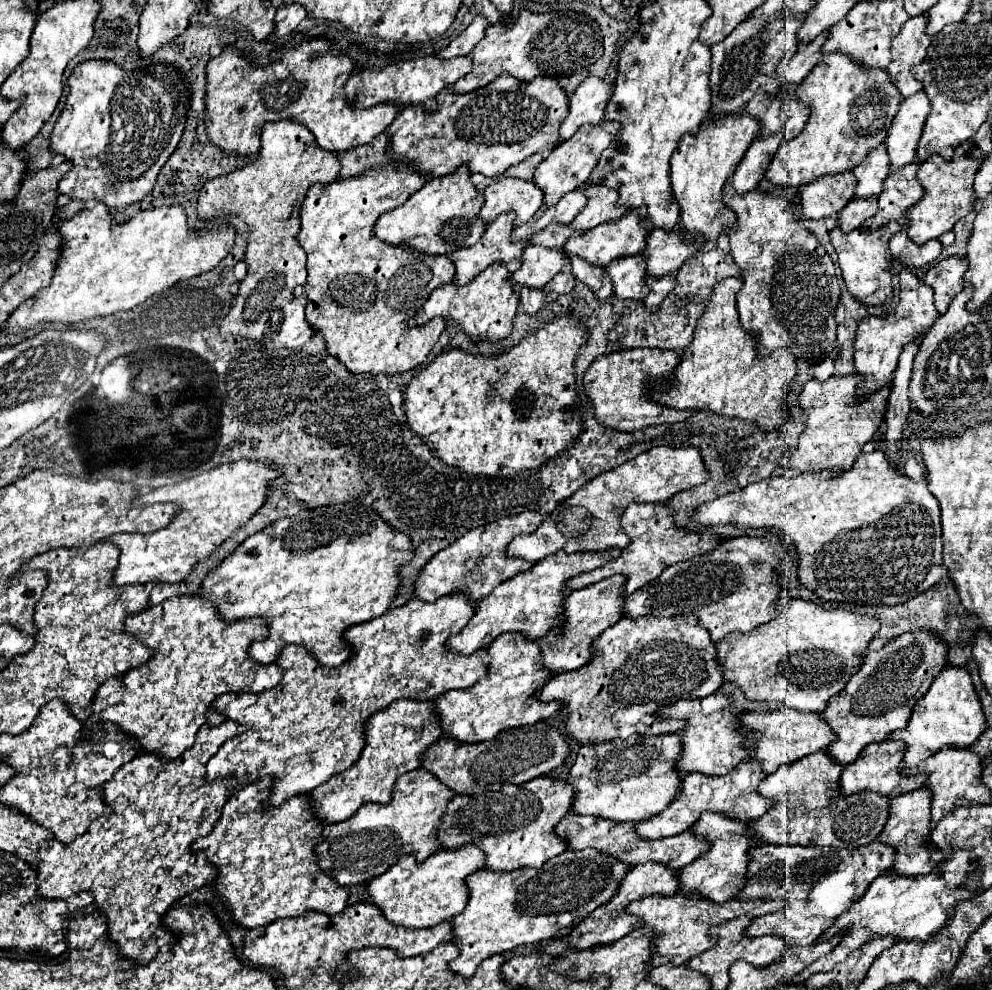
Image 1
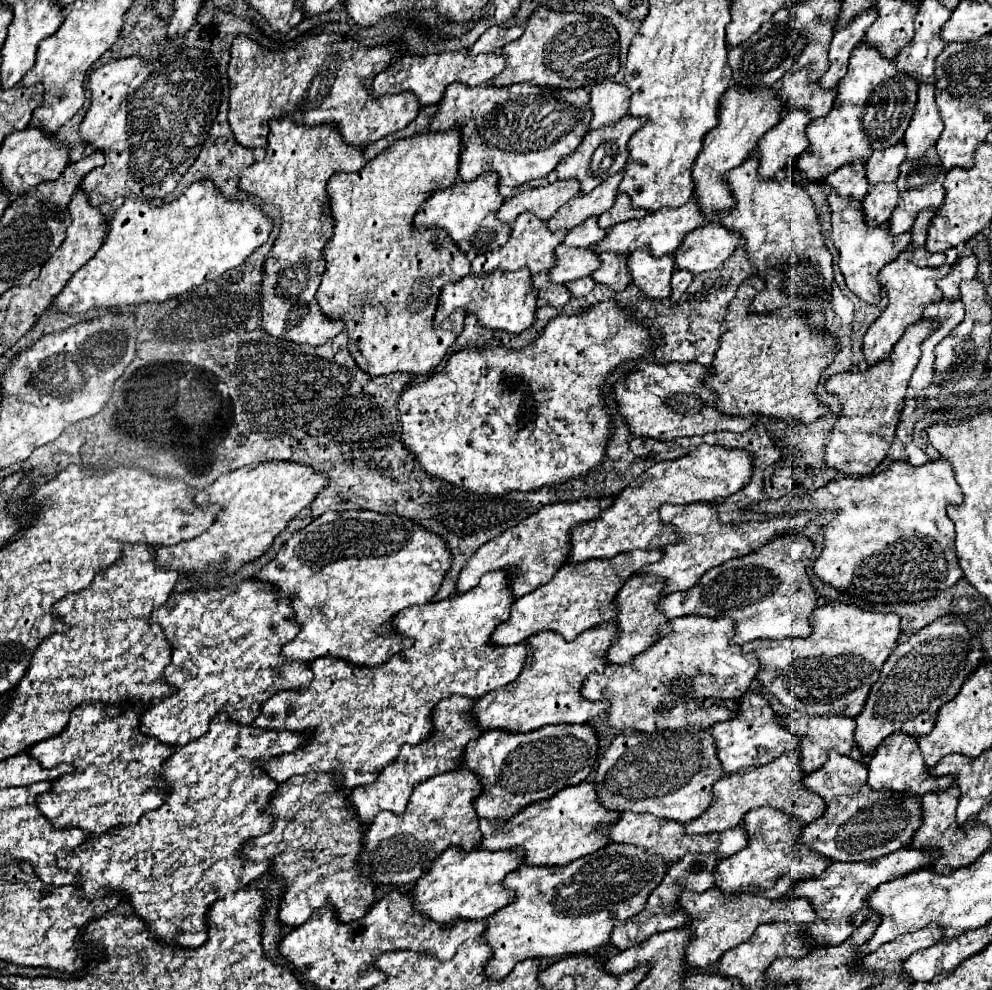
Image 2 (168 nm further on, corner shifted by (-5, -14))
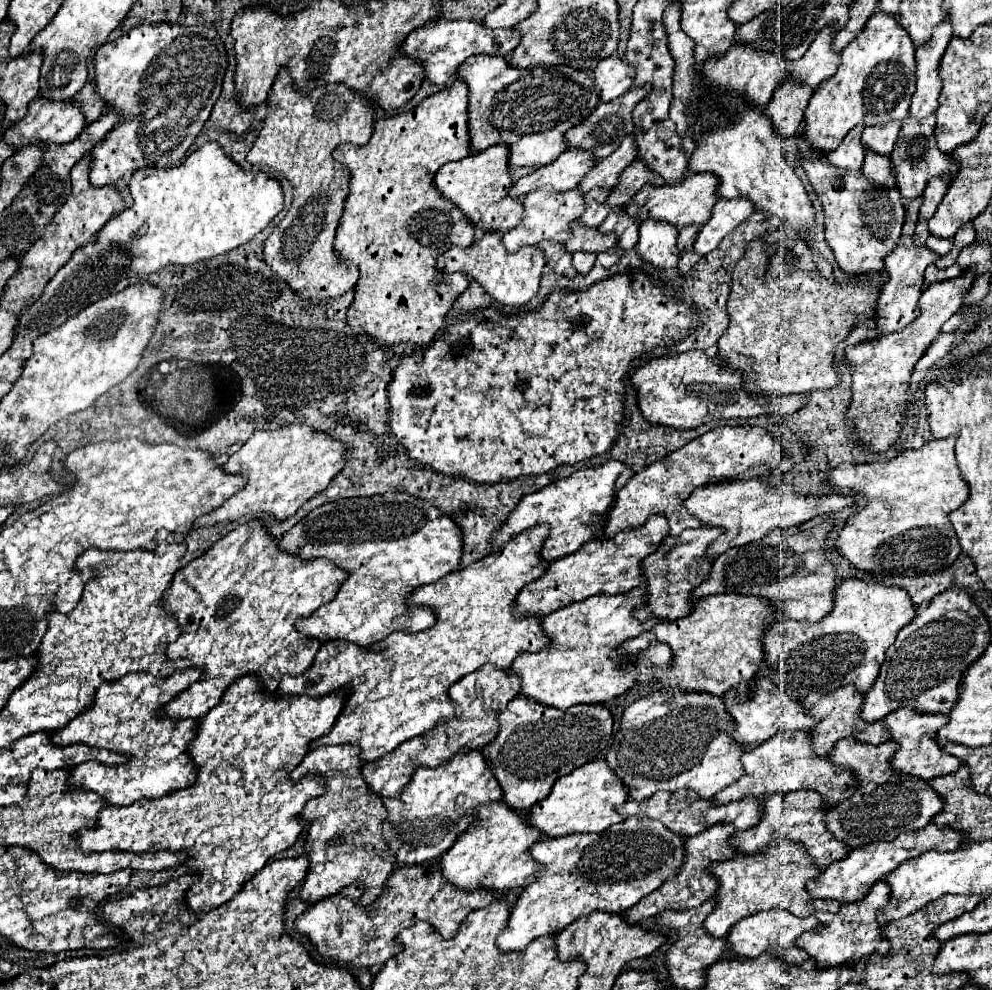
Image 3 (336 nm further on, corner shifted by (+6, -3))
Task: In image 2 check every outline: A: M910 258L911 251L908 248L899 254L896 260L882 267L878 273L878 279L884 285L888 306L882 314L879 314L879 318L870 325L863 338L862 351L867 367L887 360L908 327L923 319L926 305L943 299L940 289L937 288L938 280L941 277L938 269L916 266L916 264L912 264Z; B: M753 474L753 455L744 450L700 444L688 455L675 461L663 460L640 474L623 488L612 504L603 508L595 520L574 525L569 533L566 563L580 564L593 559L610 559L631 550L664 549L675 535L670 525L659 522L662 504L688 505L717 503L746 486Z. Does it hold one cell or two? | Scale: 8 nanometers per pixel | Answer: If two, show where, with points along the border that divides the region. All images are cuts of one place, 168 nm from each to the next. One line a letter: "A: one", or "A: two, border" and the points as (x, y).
A: one
B: one

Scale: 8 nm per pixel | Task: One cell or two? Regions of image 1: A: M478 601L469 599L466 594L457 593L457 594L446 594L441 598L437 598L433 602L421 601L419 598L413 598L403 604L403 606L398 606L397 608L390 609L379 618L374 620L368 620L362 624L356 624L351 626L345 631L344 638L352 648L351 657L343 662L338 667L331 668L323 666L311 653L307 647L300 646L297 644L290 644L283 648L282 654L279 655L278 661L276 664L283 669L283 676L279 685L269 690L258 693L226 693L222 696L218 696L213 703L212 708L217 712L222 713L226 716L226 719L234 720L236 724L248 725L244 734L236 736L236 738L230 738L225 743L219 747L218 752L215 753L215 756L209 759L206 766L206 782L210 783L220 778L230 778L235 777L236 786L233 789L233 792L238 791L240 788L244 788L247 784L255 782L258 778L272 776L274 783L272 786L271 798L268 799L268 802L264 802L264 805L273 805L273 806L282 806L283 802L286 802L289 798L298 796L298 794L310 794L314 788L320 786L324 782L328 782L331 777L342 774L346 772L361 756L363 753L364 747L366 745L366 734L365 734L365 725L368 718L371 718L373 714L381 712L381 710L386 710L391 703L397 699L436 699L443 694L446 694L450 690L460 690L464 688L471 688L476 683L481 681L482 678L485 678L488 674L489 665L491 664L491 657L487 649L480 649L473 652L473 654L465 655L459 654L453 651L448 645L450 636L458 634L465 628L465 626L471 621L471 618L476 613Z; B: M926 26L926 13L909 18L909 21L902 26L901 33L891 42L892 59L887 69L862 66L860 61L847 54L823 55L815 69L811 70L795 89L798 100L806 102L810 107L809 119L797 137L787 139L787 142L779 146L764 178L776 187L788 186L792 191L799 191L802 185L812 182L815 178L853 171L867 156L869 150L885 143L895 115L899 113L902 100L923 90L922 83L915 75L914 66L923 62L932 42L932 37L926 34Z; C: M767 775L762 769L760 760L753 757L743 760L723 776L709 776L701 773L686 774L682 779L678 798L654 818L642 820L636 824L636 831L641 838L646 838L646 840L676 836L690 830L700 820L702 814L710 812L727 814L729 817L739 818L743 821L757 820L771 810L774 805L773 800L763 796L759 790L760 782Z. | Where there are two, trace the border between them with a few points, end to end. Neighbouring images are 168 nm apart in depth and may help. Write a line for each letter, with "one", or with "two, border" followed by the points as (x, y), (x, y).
A: one
B: two, border (886, 69), (894, 84), (904, 98)
C: one

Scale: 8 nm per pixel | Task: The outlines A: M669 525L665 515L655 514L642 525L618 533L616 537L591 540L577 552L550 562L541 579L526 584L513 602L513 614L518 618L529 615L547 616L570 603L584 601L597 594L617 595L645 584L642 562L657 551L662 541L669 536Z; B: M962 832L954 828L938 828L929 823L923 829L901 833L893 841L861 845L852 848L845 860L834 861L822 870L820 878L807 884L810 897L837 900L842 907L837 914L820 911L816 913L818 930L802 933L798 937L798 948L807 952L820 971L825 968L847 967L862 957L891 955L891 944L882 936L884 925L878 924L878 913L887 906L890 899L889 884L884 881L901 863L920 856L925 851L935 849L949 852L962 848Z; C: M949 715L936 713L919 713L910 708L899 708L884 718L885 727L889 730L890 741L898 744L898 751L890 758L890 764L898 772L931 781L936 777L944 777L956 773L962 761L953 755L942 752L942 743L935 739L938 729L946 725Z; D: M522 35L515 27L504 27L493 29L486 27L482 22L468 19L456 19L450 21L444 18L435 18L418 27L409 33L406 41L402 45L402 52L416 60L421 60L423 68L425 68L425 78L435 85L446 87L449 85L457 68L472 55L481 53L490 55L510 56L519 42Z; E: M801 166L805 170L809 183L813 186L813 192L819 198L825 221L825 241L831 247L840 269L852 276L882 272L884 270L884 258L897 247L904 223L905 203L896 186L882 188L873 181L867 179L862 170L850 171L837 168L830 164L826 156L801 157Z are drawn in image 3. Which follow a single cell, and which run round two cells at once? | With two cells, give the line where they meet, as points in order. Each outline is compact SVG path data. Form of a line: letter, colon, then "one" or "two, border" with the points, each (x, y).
A: one
B: two, border (883, 879), (881, 878), (874, 883), (862, 899), (842, 904)
C: one
D: one
E: one

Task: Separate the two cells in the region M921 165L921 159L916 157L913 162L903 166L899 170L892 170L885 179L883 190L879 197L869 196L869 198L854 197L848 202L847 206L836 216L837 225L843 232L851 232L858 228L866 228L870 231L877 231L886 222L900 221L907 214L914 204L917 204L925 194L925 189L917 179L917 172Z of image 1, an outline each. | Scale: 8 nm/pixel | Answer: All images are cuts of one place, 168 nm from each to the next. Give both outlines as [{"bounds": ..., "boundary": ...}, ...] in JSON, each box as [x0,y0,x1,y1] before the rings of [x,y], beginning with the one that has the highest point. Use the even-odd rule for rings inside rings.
[{"bounds":[863,157,925,231],"boundary":[[[916,157],[913,162],[899,170],[892,170],[885,179],[883,190],[878,197],[878,209],[872,218],[868,218],[863,228],[877,231],[886,222],[900,221],[914,204],[925,194],[925,189],[917,179],[921,159]]]},{"bounds":[836,197,878,232],"boundary":[[[854,197],[836,216],[836,223],[843,232],[851,232],[852,230],[861,228],[868,218],[874,216],[877,209],[878,197]]]}]

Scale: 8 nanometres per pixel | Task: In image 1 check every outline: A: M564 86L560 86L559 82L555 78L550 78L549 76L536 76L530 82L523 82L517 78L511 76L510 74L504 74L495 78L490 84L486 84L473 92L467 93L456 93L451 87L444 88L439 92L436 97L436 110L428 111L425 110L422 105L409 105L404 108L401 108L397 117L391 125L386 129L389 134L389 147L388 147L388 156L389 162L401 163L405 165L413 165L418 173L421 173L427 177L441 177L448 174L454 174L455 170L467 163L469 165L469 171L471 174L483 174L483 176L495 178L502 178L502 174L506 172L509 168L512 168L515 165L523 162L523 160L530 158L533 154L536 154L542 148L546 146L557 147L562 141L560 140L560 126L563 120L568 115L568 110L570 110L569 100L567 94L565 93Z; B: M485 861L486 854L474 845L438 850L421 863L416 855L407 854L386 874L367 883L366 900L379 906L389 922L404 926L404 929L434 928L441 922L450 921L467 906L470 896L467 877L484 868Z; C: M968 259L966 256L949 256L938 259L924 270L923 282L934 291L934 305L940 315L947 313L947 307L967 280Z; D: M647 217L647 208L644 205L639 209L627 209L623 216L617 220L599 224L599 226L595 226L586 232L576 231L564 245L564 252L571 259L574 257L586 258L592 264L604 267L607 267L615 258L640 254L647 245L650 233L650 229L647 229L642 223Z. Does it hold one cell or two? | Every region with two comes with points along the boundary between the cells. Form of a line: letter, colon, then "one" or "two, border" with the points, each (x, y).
A: one
B: one
C: one
D: one

